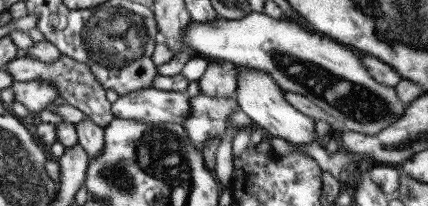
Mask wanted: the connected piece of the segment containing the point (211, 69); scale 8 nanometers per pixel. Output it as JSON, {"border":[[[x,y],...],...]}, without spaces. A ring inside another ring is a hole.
{"border":[[[210,60],[205,73],[199,78],[200,90],[206,96],[221,96],[228,98],[237,91],[238,67],[228,65],[227,62]]]}

